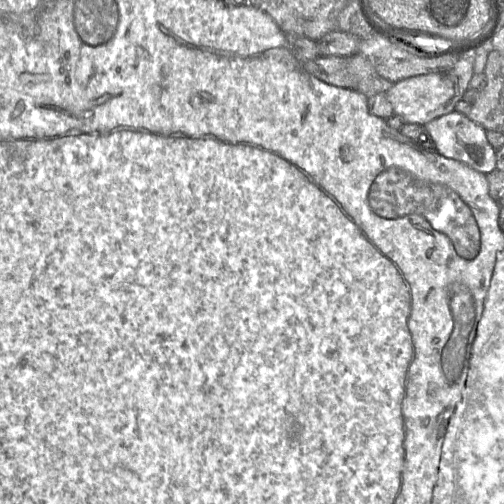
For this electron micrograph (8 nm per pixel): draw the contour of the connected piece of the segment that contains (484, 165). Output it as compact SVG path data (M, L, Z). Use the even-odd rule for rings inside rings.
M453 111L428 122L424 127L440 155L462 162L485 175L496 169L496 150L489 143L486 130L464 114Z

